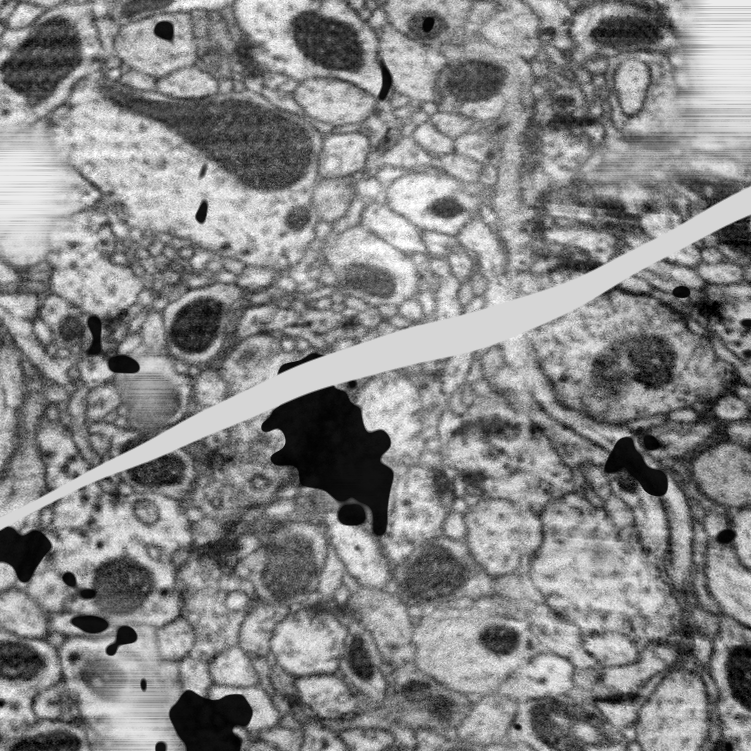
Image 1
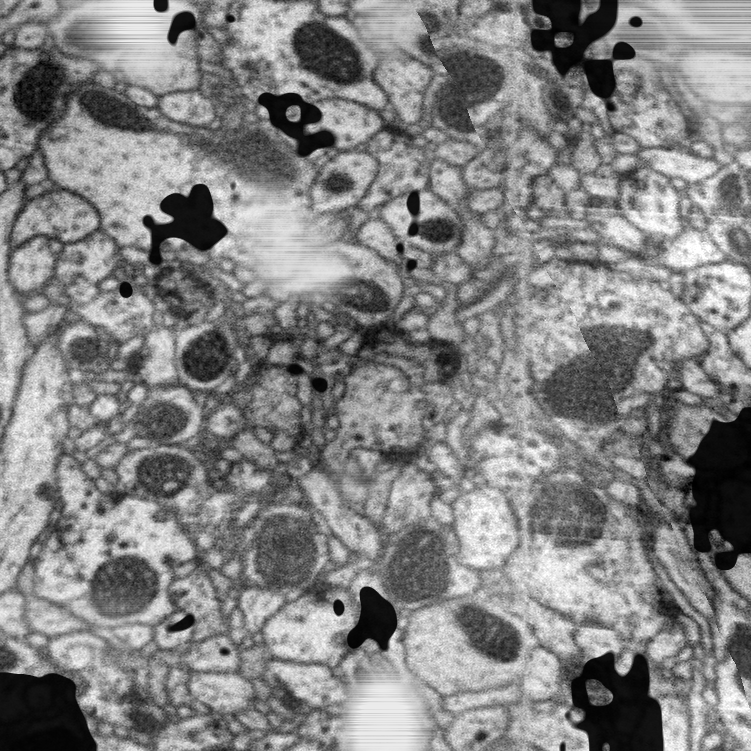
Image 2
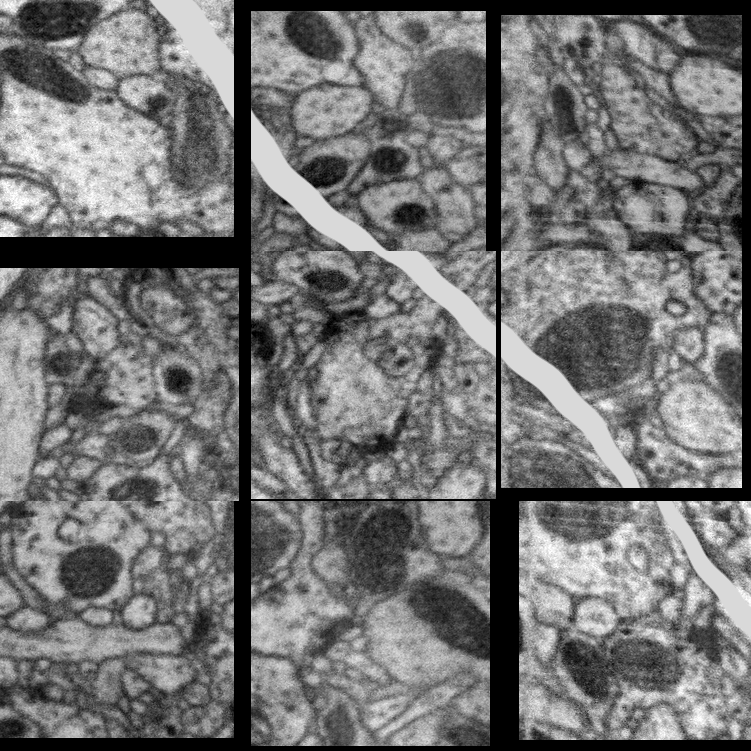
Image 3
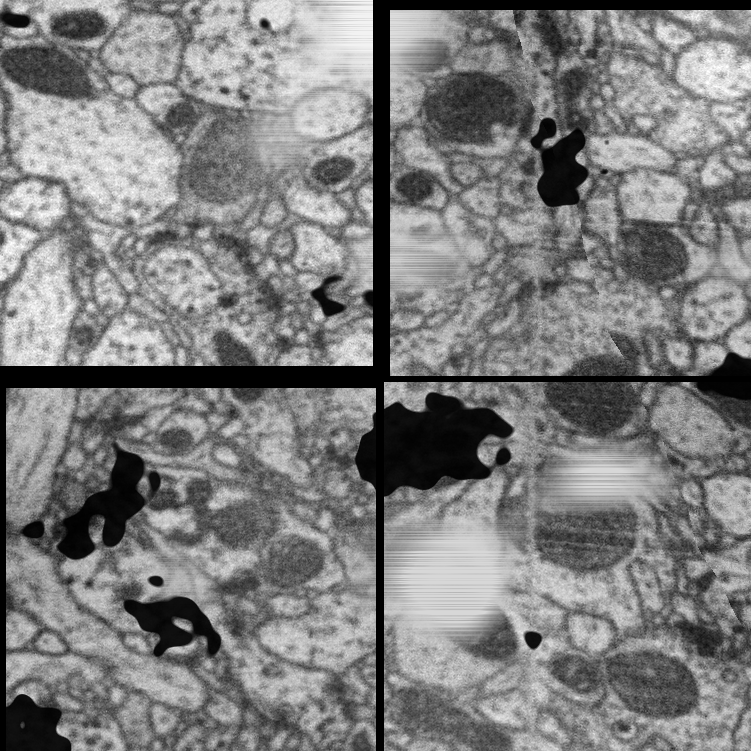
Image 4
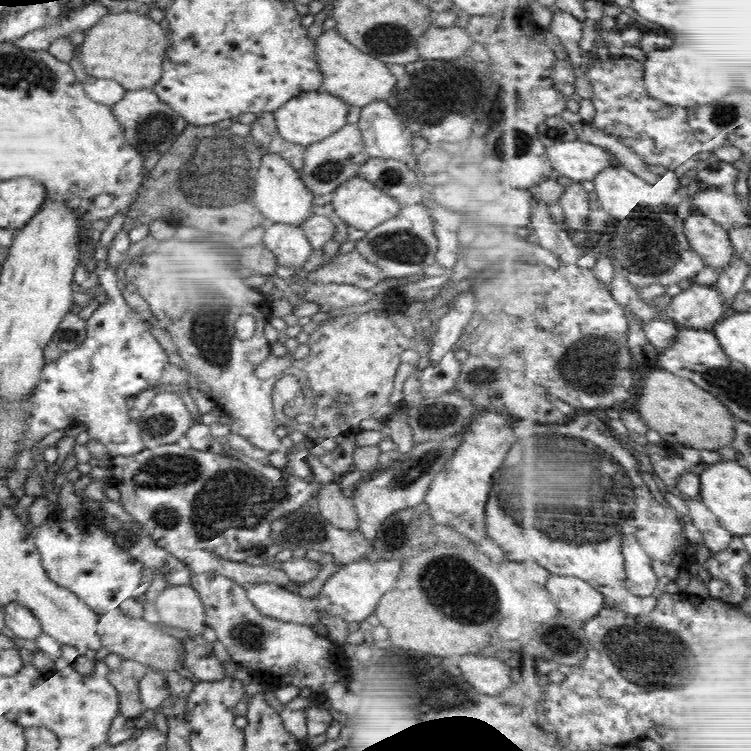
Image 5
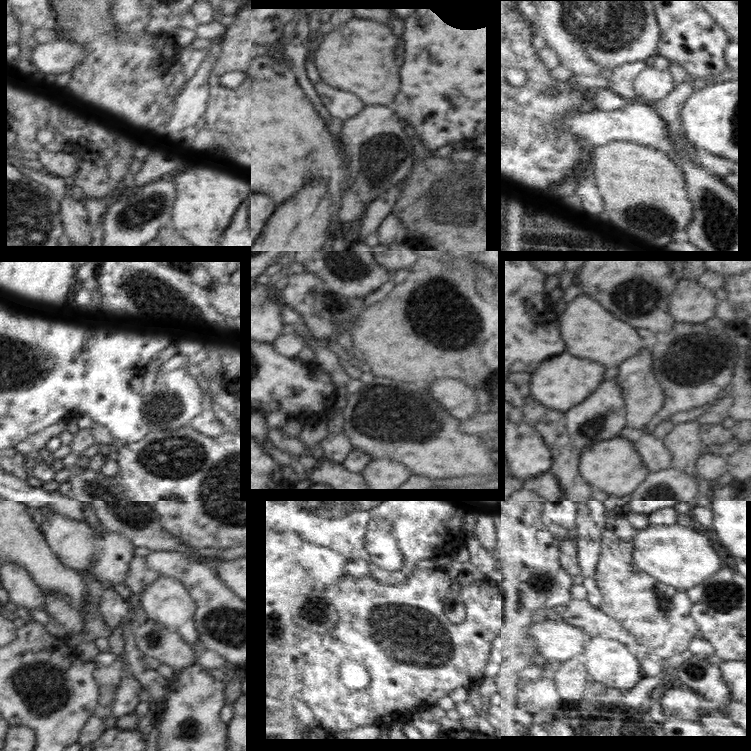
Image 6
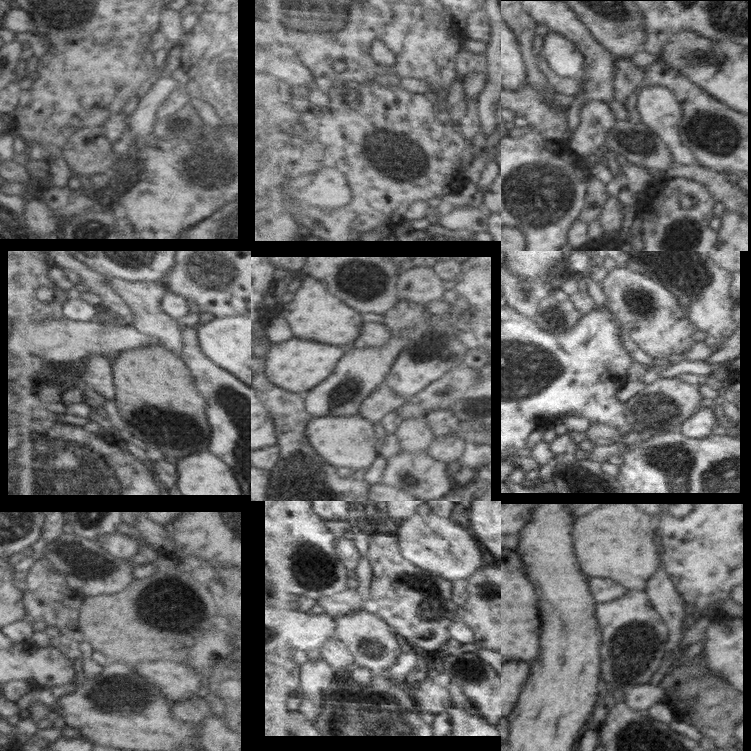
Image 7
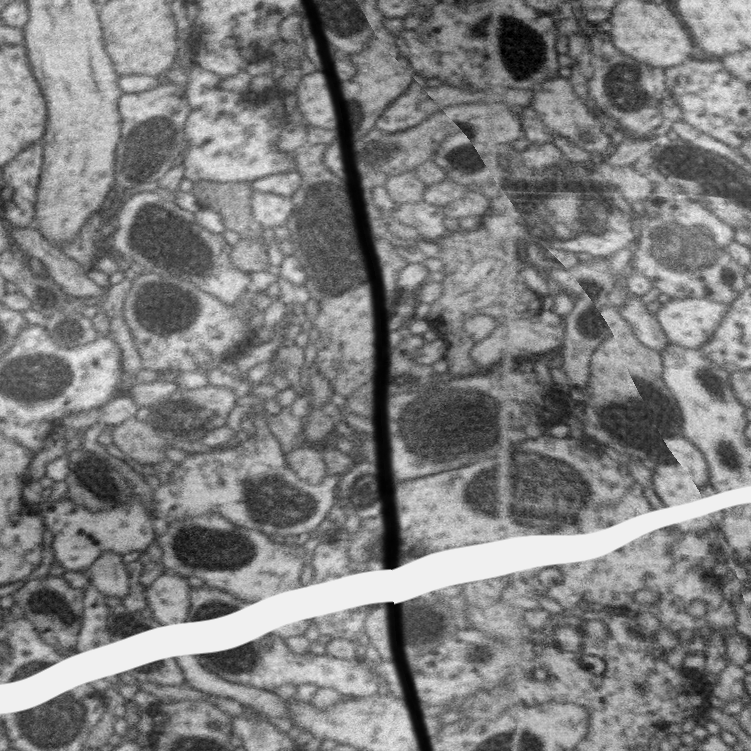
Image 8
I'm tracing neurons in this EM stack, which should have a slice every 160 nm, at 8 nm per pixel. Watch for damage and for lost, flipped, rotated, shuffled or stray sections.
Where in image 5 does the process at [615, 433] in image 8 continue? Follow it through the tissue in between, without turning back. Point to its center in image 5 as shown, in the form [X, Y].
[687, 414]

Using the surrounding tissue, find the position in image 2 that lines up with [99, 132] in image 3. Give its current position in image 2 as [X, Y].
[131, 149]

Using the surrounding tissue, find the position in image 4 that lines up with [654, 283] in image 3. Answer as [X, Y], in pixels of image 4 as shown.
[656, 310]

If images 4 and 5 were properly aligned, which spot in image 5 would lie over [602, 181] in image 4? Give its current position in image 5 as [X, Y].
[582, 192]

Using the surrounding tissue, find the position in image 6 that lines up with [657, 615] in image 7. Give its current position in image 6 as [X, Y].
[395, 135]

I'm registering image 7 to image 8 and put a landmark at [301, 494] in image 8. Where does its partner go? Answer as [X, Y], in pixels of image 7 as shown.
[16, 233]

